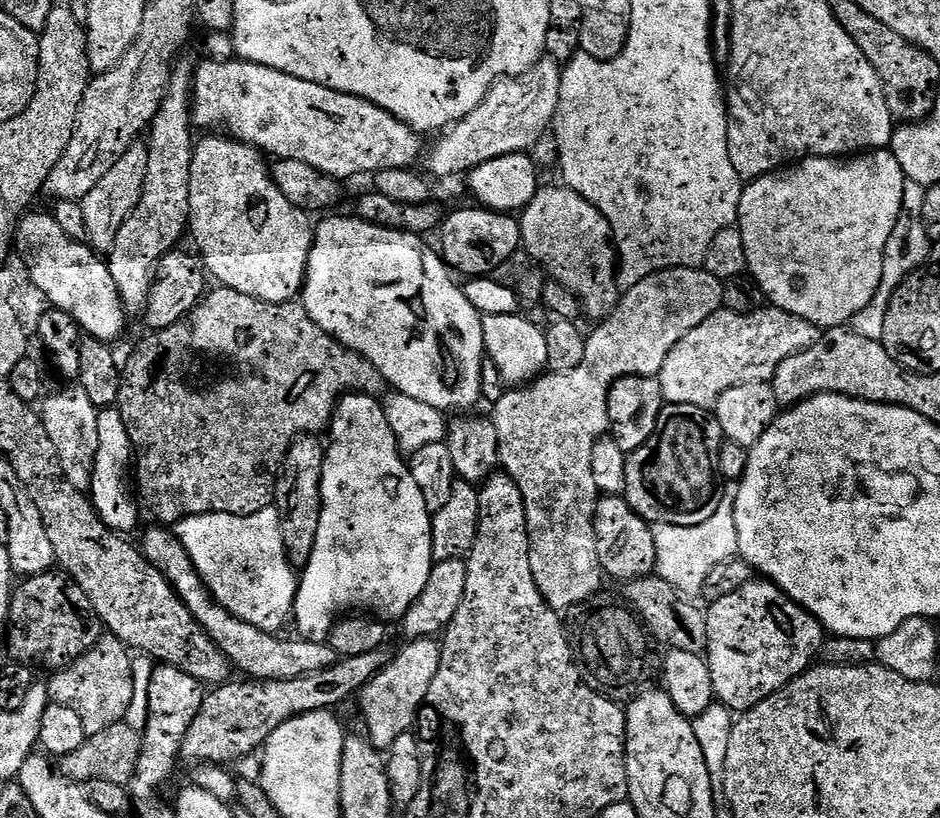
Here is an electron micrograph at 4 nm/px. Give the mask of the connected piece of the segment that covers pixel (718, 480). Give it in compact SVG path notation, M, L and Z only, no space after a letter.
M665 403L658 418L658 426L654 434L650 434L646 446L638 446L638 450L627 453L626 486L622 493L624 499L651 525L698 526L706 522L706 518L714 518L722 495L720 487L726 484L721 476L719 462L724 444L724 431L709 409Z

